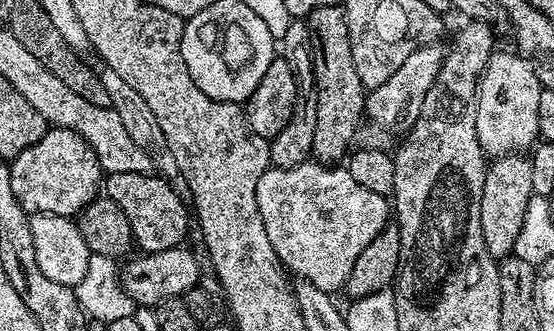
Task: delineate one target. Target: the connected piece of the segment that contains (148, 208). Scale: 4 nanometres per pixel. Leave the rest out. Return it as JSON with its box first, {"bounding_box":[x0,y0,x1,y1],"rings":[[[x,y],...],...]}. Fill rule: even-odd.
{"bounding_box":[102,172,190,253],"rings":[[[114,172],[103,179],[102,190],[107,198],[118,204],[118,208],[122,208],[122,212],[126,212],[126,220],[130,220],[133,243],[143,253],[162,252],[185,241],[190,210],[185,199],[173,188],[169,179],[161,178],[155,173]]]}

